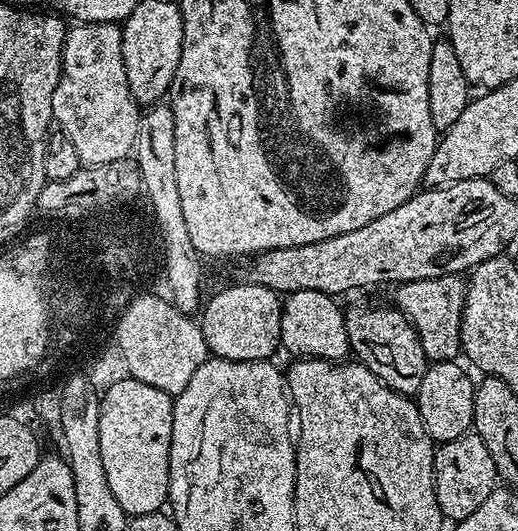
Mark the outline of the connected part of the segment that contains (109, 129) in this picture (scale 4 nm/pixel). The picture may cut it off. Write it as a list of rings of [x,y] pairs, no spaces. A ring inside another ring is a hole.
[[[79,22],[71,25],[66,32],[64,48],[62,49],[62,75],[56,84],[56,92],[52,92],[52,108],[54,109],[54,122],[61,133],[72,140],[76,148],[76,156],[80,156],[83,166],[99,166],[100,164],[112,164],[121,158],[130,158],[137,144],[138,122],[140,107],[138,101],[132,96],[128,88],[128,72],[124,72],[124,52],[122,51],[122,27],[117,22]]]

